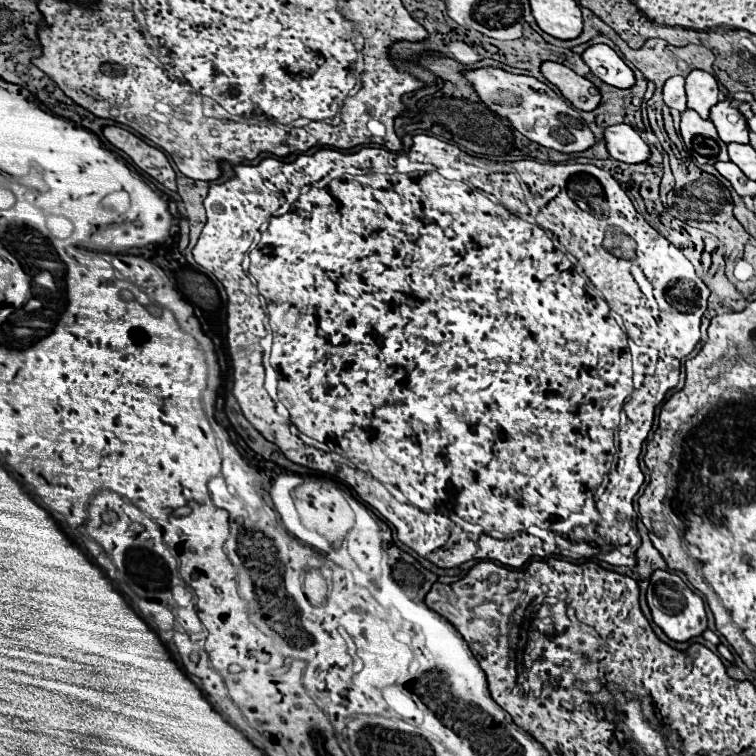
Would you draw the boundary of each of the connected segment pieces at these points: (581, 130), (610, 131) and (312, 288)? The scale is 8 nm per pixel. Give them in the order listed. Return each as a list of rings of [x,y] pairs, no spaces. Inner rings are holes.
[[[476,68],[464,70],[462,76],[470,82],[478,98],[494,110],[498,116],[510,120],[514,128],[524,134],[528,140],[542,144],[546,148],[554,148],[558,152],[582,152],[594,144],[594,134],[584,124],[582,116],[576,108],[568,106],[564,98],[560,98],[548,84],[536,80],[528,74],[512,74],[504,68]]]
[[[628,124],[608,126],[604,130],[604,140],[606,140],[606,148],[614,160],[636,164],[636,162],[648,160],[648,156],[650,156],[648,144]]]
[[[416,134],[416,136],[414,136],[414,138],[412,138],[412,148],[410,148],[410,150],[408,150],[408,152],[407,152],[407,153],[400,153],[400,154],[399,154],[399,155],[398,155],[398,153],[395,153],[395,152],[394,152],[394,153],[392,153],[392,152],[390,152],[390,151],[388,151],[388,150],[386,150],[386,149],[385,149],[385,148],[383,148],[383,147],[378,147],[378,148],[377,148],[377,147],[376,147],[376,148],[371,148],[371,147],[363,147],[363,148],[362,148],[362,149],[361,149],[361,150],[359,150],[359,151],[358,151],[358,152],[355,152],[355,153],[350,153],[350,152],[342,152],[342,151],[339,151],[339,150],[335,150],[335,149],[333,149],[333,148],[327,148],[327,147],[326,147],[326,148],[322,148],[322,149],[320,149],[320,150],[319,150],[319,151],[317,151],[317,152],[316,152],[316,153],[315,153],[315,154],[314,154],[314,155],[312,155],[312,156],[308,156],[308,155],[307,155],[307,154],[305,154],[305,153],[302,153],[302,154],[300,154],[300,155],[299,155],[299,156],[298,156],[298,157],[297,157],[297,159],[296,159],[296,160],[295,160],[295,161],[294,161],[294,162],[292,162],[292,163],[287,163],[287,162],[284,162],[284,161],[282,161],[282,160],[281,160],[281,159],[279,159],[279,158],[275,158],[275,157],[268,157],[268,158],[265,158],[265,159],[263,159],[263,160],[262,160],[262,161],[261,161],[261,162],[260,162],[260,163],[259,163],[259,164],[258,164],[258,165],[255,165],[255,166],[253,166],[253,165],[252,165],[252,164],[236,164],[236,166],[234,166],[234,176],[232,176],[232,178],[230,178],[230,180],[226,180],[226,182],[222,182],[222,184],[218,184],[218,182],[210,182],[210,190],[208,190],[208,196],[206,196],[206,200],[204,200],[204,206],[206,206],[206,212],[208,212],[208,222],[206,222],[206,224],[204,224],[204,228],[202,228],[202,234],[200,234],[200,238],[198,238],[198,242],[196,242],[196,246],[194,246],[194,250],[192,250],[192,254],[194,254],[194,260],[196,260],[196,262],[198,262],[198,264],[200,264],[200,266],[202,266],[202,268],[206,268],[206,270],[208,270],[208,272],[210,272],[210,274],[214,274],[214,276],[216,276],[216,278],[218,278],[218,280],[220,280],[220,282],[222,282],[222,286],[224,286],[224,288],[226,288],[226,294],[228,294],[228,350],[230,350],[230,358],[232,358],[232,366],[234,366],[234,396],[236,396],[236,400],[238,400],[238,402],[240,402],[240,408],[242,408],[242,412],[244,412],[244,416],[246,416],[246,418],[248,418],[248,420],[250,420],[250,422],[252,422],[252,426],[254,426],[254,428],[256,428],[256,430],[260,430],[260,434],[262,434],[262,436],[264,436],[264,438],[266,438],[266,440],[270,440],[270,442],[274,442],[274,444],[276,444],[276,446],[278,446],[278,448],[280,448],[280,450],[282,450],[282,452],[284,452],[284,456],[286,456],[286,458],[288,458],[288,460],[292,460],[292,462],[296,462],[296,464],[302,464],[302,466],[308,466],[308,468],[312,468],[312,470],[320,470],[320,472],[328,472],[328,474],[332,474],[332,476],[338,476],[338,478],[340,478],[340,480],[344,480],[344,482],[348,482],[348,484],[350,484],[350,486],[352,486],[352,488],[354,488],[354,490],[356,490],[356,492],[358,492],[358,496],[360,496],[360,498],[362,498],[362,500],[364,500],[364,502],[366,502],[366,504],[368,504],[368,506],[372,506],[372,508],[374,508],[374,510],[376,510],[376,512],[378,512],[378,514],[380,514],[380,516],[382,516],[382,518],[386,518],[386,520],[388,520],[388,522],[392,522],[392,524],[394,524],[394,526],[396,526],[396,532],[398,532],[398,540],[400,540],[400,542],[402,542],[402,544],[406,544],[406,546],[408,546],[408,548],[412,548],[412,550],[414,550],[414,552],[418,552],[418,554],[420,554],[420,556],[422,556],[422,558],[426,558],[426,560],[430,560],[430,562],[432,562],[432,564],[436,564],[436,566],[440,566],[440,568],[454,568],[454,566],[460,566],[460,564],[464,564],[464,562],[468,562],[468,560],[498,560],[498,562],[502,562],[502,564],[504,564],[504,566],[510,566],[510,568],[522,568],[522,566],[524,566],[524,562],[528,562],[528,558],[532,558],[532,556],[533,556],[533,557],[540,557],[540,558],[546,558],[546,557],[548,557],[548,556],[550,556],[550,555],[552,555],[552,554],[558,554],[558,552],[560,552],[560,548],[556,548],[556,545],[555,545],[555,534],[554,534],[554,532],[552,532],[552,531],[551,531],[551,530],[549,530],[549,529],[541,529],[541,528],[539,528],[539,527],[537,527],[537,526],[542,526],[542,528],[550,528],[550,524],[552,524],[552,522],[558,522],[558,520],[566,520],[566,518],[568,518],[568,516],[570,516],[570,514],[572,514],[572,512],[580,512],[580,510],[582,510],[582,508],[584,508],[584,502],[586,502],[586,500],[588,500],[588,498],[592,498],[592,496],[594,496],[594,492],[596,492],[596,488],[598,488],[598,486],[600,486],[600,484],[602,484],[602,480],[604,480],[604,476],[606,476],[606,474],[608,474],[608,472],[610,472],[610,470],[611,470],[611,466],[612,466],[612,464],[613,464],[613,462],[614,462],[614,461],[615,461],[615,459],[617,459],[617,460],[616,460],[616,461],[615,461],[615,464],[616,464],[616,467],[615,467],[615,469],[614,469],[614,470],[612,470],[612,471],[611,471],[611,472],[610,472],[610,473],[609,473],[609,474],[608,474],[608,485],[607,485],[607,488],[606,488],[606,490],[605,490],[605,492],[604,492],[604,493],[603,493],[603,494],[602,494],[602,495],[601,495],[601,496],[599,496],[599,497],[595,497],[595,498],[594,498],[594,500],[595,500],[595,506],[596,506],[596,508],[597,508],[597,510],[598,510],[598,511],[599,511],[599,512],[600,512],[600,513],[601,513],[601,514],[602,514],[602,520],[600,520],[600,524],[598,524],[598,528],[597,528],[597,535],[596,535],[596,537],[595,537],[595,538],[594,538],[594,539],[592,539],[592,538],[589,538],[589,537],[588,537],[588,538],[587,538],[587,543],[588,543],[588,544],[589,544],[589,545],[591,545],[591,546],[602,546],[602,544],[603,544],[603,542],[607,542],[607,543],[608,543],[608,544],[626,544],[626,552],[622,552],[622,554],[624,554],[624,556],[632,556],[632,558],[634,558],[634,554],[636,554],[636,548],[638,548],[638,542],[634,542],[634,544],[632,544],[632,542],[630,542],[630,538],[628,538],[628,532],[629,532],[629,530],[630,530],[630,529],[631,529],[631,528],[621,528],[621,527],[622,527],[622,525],[631,525],[631,521],[630,521],[630,520],[633,520],[633,521],[636,521],[636,520],[637,520],[637,518],[638,518],[638,514],[637,514],[637,513],[636,513],[636,512],[635,512],[635,510],[634,510],[634,508],[633,508],[633,498],[634,498],[634,496],[635,496],[635,495],[632,495],[632,488],[640,488],[640,486],[642,486],[642,484],[643,484],[643,482],[644,482],[644,474],[643,474],[643,472],[642,472],[642,471],[641,471],[641,468],[640,468],[640,466],[639,466],[639,455],[640,455],[640,450],[642,450],[642,442],[644,442],[644,440],[646,440],[646,436],[648,436],[648,434],[650,434],[650,428],[652,428],[652,422],[654,422],[654,410],[656,410],[656,404],[660,404],[660,402],[662,402],[662,400],[664,400],[664,396],[666,396],[666,392],[668,392],[668,390],[670,390],[670,388],[674,388],[674,387],[675,387],[675,386],[676,386],[676,385],[677,385],[677,383],[678,383],[678,381],[679,381],[679,374],[680,374],[680,364],[682,364],[682,362],[683,362],[683,361],[684,361],[684,360],[685,360],[685,357],[686,357],[686,356],[688,356],[688,355],[689,355],[689,354],[690,354],[690,353],[691,353],[691,352],[692,352],[692,351],[693,351],[693,349],[694,349],[694,348],[696,348],[696,344],[698,344],[698,342],[700,342],[700,318],[702,318],[702,316],[704,316],[704,312],[706,312],[706,300],[708,300],[708,294],[710,294],[710,290],[708,290],[708,288],[706,288],[706,284],[704,284],[704,282],[702,282],[702,280],[700,280],[700,278],[698,278],[698,276],[696,276],[696,272],[694,272],[694,266],[692,266],[692,264],[690,264],[690,262],[688,262],[688,258],[684,258],[684,254],[682,254],[682,252],[680,252],[680,250],[678,250],[678,248],[676,248],[676,246],[674,246],[674,244],[670,244],[670,242],[668,242],[668,240],[666,240],[666,238],[664,238],[664,236],[660,236],[660,234],[658,234],[658,232],[656,232],[656,230],[654,230],[654,228],[652,228],[652,226],[650,226],[650,224],[648,224],[648,222],[646,222],[646,220],[644,220],[644,218],[642,218],[642,216],[640,216],[640,214],[638,214],[638,212],[636,212],[636,208],[634,208],[634,204],[632,204],[632,202],[630,202],[630,198],[628,198],[628,194],[626,194],[626,192],[624,192],[624,188],[622,188],[622,186],[620,186],[620,184],[618,184],[618,182],[616,182],[616,180],[614,180],[614,178],[612,178],[612,174],[610,174],[610,172],[606,172],[606,170],[602,170],[602,168],[598,168],[598,166],[594,166],[594,164],[578,164],[578,162],[568,162],[568,163],[557,163],[557,164],[558,164],[558,178],[556,178],[556,186],[552,186],[552,188],[548,188],[548,190],[544,190],[544,192],[534,192],[534,190],[530,190],[530,186],[528,186],[528,160],[533,160],[533,159],[522,159],[522,160],[518,160],[518,161],[516,161],[516,172],[490,172],[490,170],[489,170],[489,160],[486,160],[486,159],[484,159],[484,158],[480,158],[480,157],[476,157],[476,156],[471,156],[471,155],[469,155],[469,154],[467,154],[467,153],[466,153],[466,152],[464,152],[464,151],[462,151],[462,150],[458,150],[458,146],[456,146],[456,144],[452,144],[452,142],[446,142],[446,141],[444,141],[444,140],[438,140],[438,138],[434,138],[434,136],[428,136],[428,134]],[[574,200],[576,200],[576,202],[578,202],[578,204],[580,204],[580,206],[586,206],[586,208],[588,208],[588,210],[590,210],[590,212],[592,212],[592,216],[594,216],[594,224],[596,224],[596,222],[598,222],[598,240],[600,240],[600,244],[598,244],[598,246],[594,246],[594,250],[572,250],[572,252],[574,252],[574,254],[572,254],[572,252],[570,252],[570,250],[568,250],[568,248],[566,248],[566,246],[564,246],[564,244],[562,244],[562,242],[560,242],[560,240],[558,240],[558,238],[556,238],[556,236],[560,236],[560,234],[562,234],[562,232],[564,232],[564,224],[566,224],[566,222],[572,222],[572,208],[576,208],[576,206],[578,206],[578,204],[576,204],[576,202],[574,202]],[[610,224],[614,224],[614,226],[616,226],[616,227],[619,227],[619,228],[622,228],[622,230],[624,230],[624,232],[628,232],[628,234],[630,234],[630,236],[632,236],[632,238],[634,238],[634,240],[636,240],[636,242],[637,242],[637,250],[636,250],[636,258],[637,258],[637,259],[636,259],[636,260],[625,260],[625,259],[622,259],[622,258],[616,258],[616,256],[614,256],[614,254],[610,254],[610,252],[608,252],[608,250],[606,250],[606,248],[603,248],[603,246],[602,246],[602,242],[603,242],[603,238],[604,238],[604,234],[605,234],[605,232],[606,232],[606,230],[607,230],[607,229],[608,229],[608,227],[609,227],[609,226],[610,226]],[[641,279],[643,279],[643,280],[646,280],[646,281],[648,281],[648,282],[649,282],[649,283],[650,283],[650,284],[654,284],[654,298],[656,298],[656,302],[658,302],[658,308],[660,308],[660,316],[658,316],[658,319],[657,319],[657,318],[656,318],[656,317],[655,317],[655,316],[654,316],[654,304],[652,304],[652,300],[650,300],[650,298],[646,298],[646,296],[644,296],[644,294],[643,294],[643,291],[642,291],[642,289],[641,289],[641,287],[640,287],[640,282],[639,282],[639,281],[640,281],[640,280],[641,280]],[[392,292],[394,292],[394,294],[396,294],[396,298],[398,298],[398,300],[404,300],[404,298],[406,298],[406,302],[410,302],[410,304],[408,304],[408,306],[398,306],[398,322],[394,322],[394,326],[382,326],[382,318],[362,318],[362,314],[360,314],[360,312],[364,312],[364,304],[366,304],[366,302],[364,302],[364,300],[366,300],[366,296],[372,296],[372,300],[376,300],[376,302],[372,302],[372,304],[380,304],[380,300],[394,300],[394,298],[392,298],[392,296],[388,296],[388,294],[392,294]],[[620,410],[624,410],[624,412],[625,412],[625,413],[626,413],[626,416],[627,416],[627,417],[628,417],[628,418],[620,418]],[[618,512],[622,512],[622,513],[623,513],[623,514],[625,514],[625,516],[626,516],[626,518],[627,518],[627,520],[625,520],[625,522],[624,522],[624,523],[621,523],[621,521],[618,521],[618,520],[617,520],[617,518],[616,518],[616,516],[617,516],[617,513],[618,513]]]

